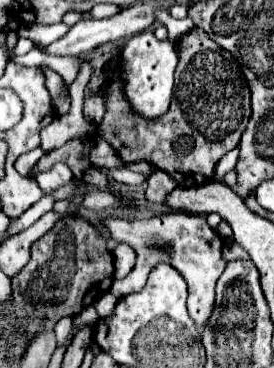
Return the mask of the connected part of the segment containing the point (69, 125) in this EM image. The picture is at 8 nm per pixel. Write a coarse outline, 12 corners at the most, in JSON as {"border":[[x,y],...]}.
{"border":[[83,61],[69,87],[71,111],[41,131],[41,149],[57,149],[73,137],[91,141],[97,125],[83,119],[83,91],[93,75]]}

